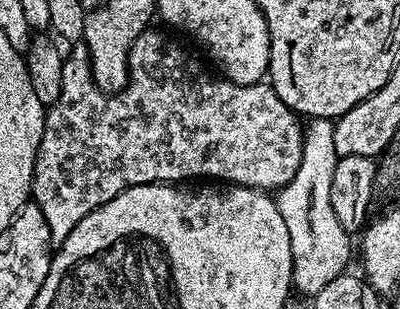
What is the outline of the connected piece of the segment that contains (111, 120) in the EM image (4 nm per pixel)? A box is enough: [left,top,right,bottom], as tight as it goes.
[31,30,305,246]

